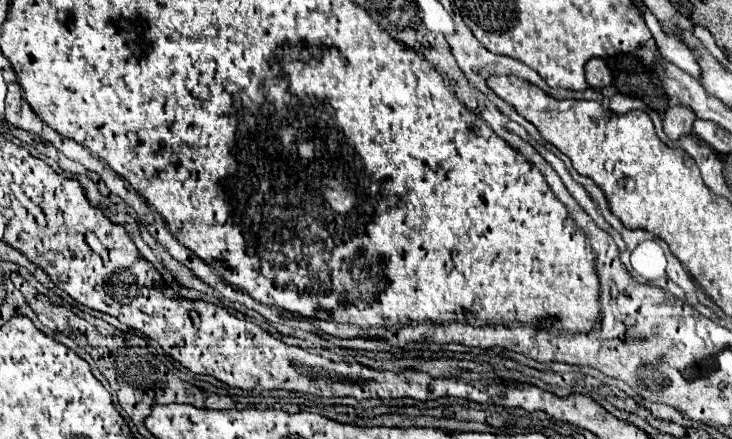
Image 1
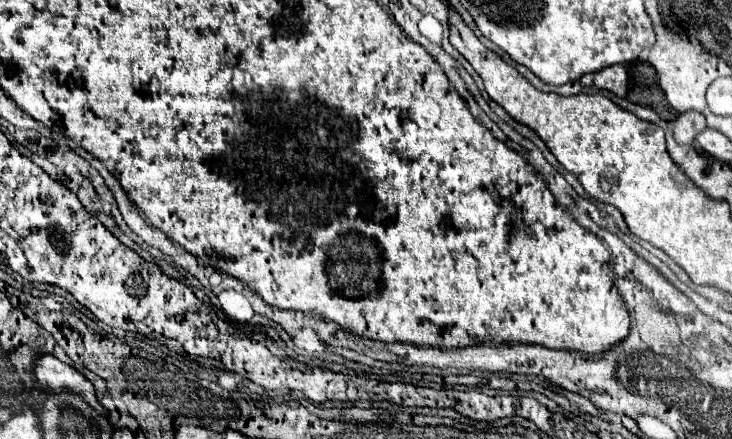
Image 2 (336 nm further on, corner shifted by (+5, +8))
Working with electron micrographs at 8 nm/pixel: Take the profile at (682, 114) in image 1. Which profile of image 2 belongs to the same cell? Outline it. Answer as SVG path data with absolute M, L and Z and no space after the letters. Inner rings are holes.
M684 112L674 124L674 138L678 144L692 144L694 138L706 128L706 120L700 112Z

